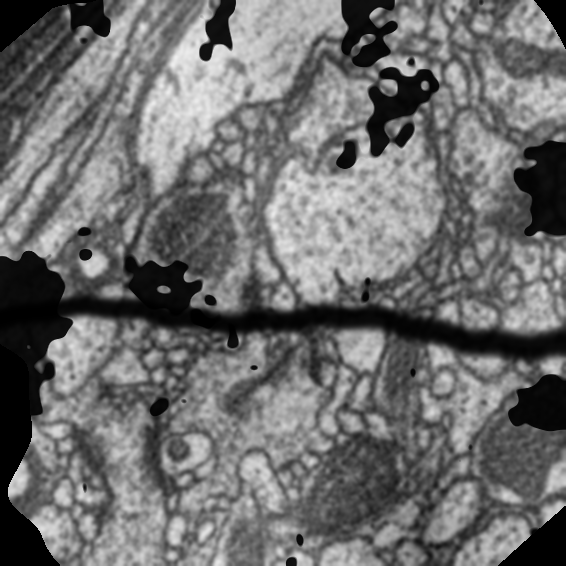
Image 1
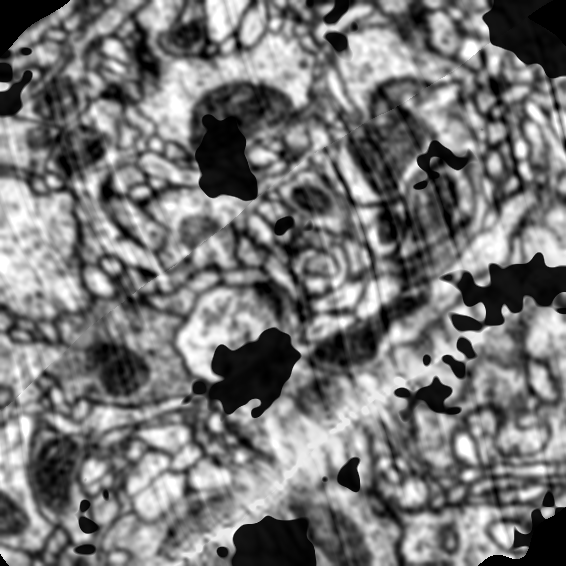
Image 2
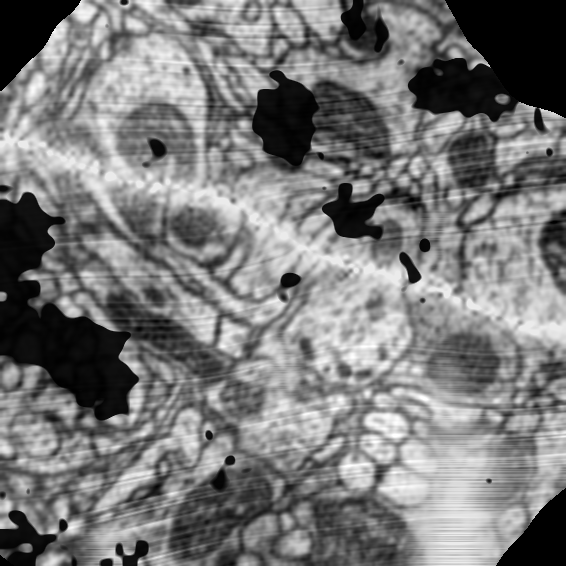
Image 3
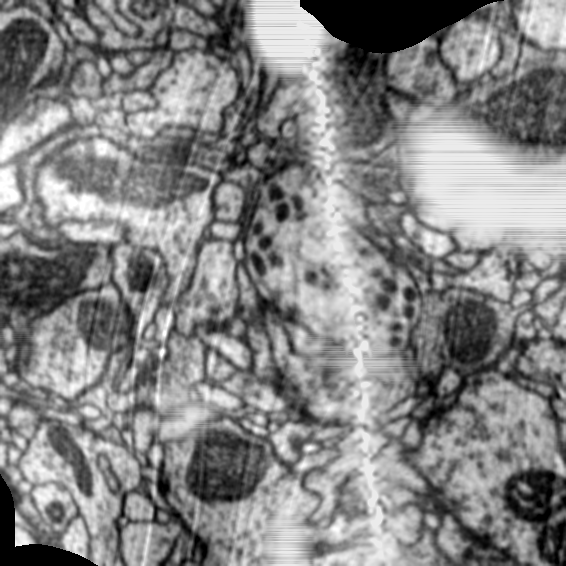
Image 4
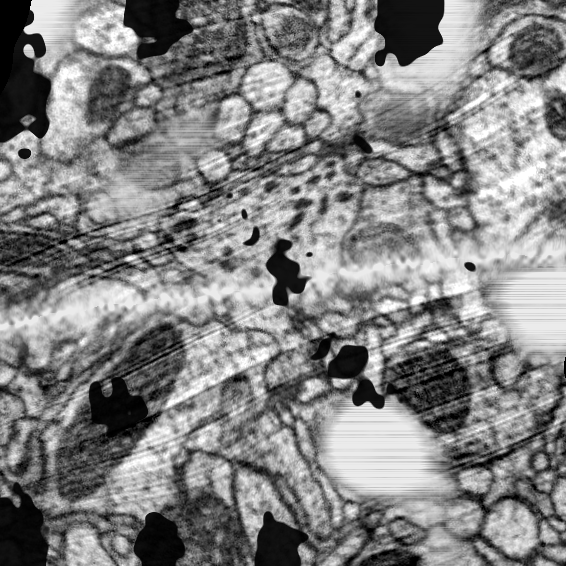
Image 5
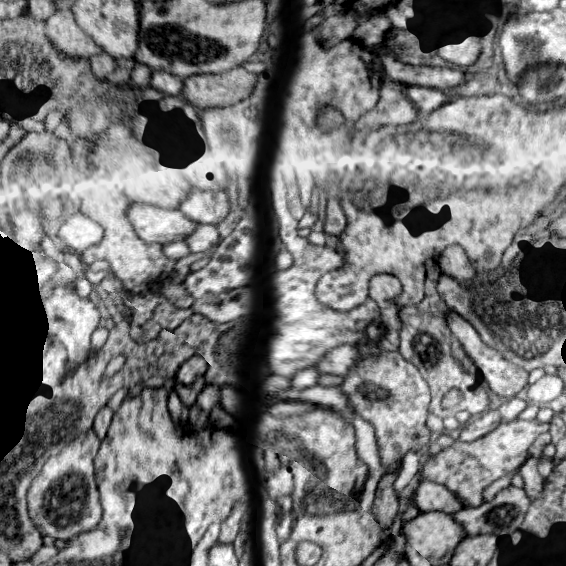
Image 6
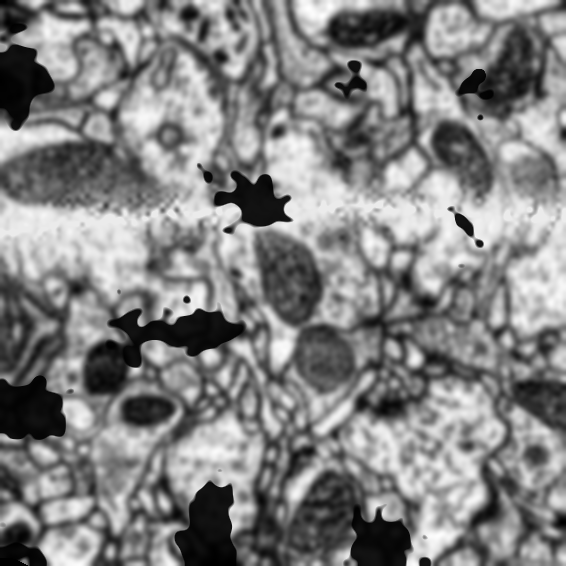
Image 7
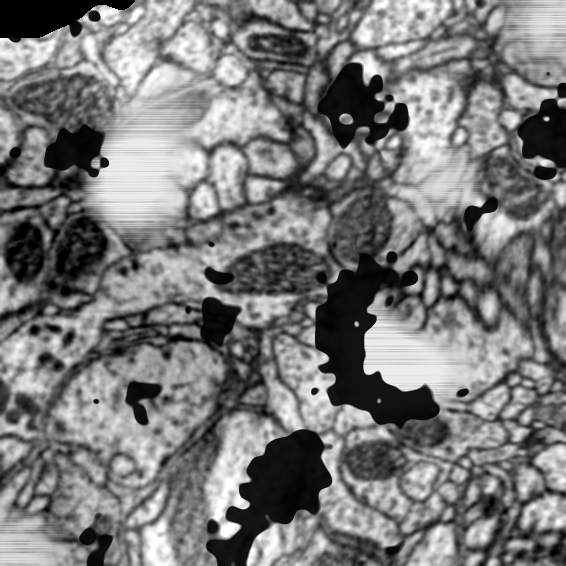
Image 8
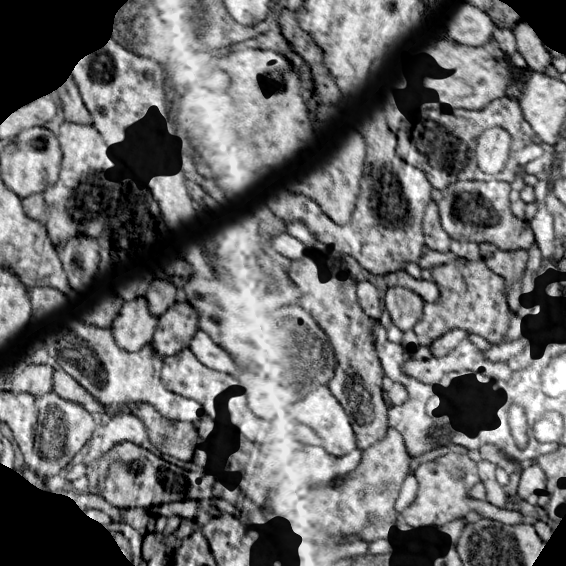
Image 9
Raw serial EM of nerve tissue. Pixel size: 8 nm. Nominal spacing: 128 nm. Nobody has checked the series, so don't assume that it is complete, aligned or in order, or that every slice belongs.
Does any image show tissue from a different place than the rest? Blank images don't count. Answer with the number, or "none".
1

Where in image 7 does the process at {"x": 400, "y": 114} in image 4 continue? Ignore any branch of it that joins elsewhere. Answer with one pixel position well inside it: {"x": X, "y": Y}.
{"x": 300, "y": 64}

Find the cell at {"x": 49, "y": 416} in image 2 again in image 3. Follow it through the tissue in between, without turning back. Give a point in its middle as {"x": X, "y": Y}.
{"x": 451, "y": 418}

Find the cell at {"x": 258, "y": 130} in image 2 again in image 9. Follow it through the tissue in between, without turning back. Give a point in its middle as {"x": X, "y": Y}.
{"x": 471, "y": 295}

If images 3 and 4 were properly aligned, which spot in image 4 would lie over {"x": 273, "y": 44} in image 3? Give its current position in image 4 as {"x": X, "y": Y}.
{"x": 148, "y": 480}

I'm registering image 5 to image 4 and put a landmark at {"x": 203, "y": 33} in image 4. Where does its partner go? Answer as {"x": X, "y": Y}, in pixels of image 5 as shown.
{"x": 27, "y": 296}

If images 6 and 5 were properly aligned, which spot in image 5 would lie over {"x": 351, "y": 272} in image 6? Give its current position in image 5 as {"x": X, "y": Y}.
{"x": 245, "y": 356}

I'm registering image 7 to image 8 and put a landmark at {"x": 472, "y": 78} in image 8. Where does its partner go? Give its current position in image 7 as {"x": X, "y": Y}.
{"x": 449, "y": 498}

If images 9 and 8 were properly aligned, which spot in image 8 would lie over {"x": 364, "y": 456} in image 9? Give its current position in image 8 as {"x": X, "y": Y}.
{"x": 454, "y": 144}

